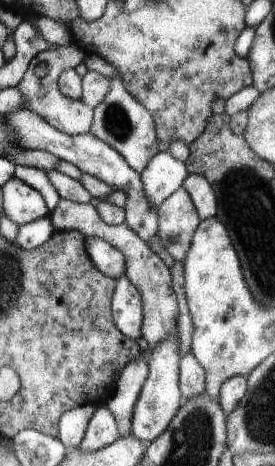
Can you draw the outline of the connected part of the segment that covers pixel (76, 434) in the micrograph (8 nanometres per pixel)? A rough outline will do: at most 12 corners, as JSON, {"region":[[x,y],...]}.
{"region":[[94,407],[59,417],[56,437],[67,450],[81,442]]}

